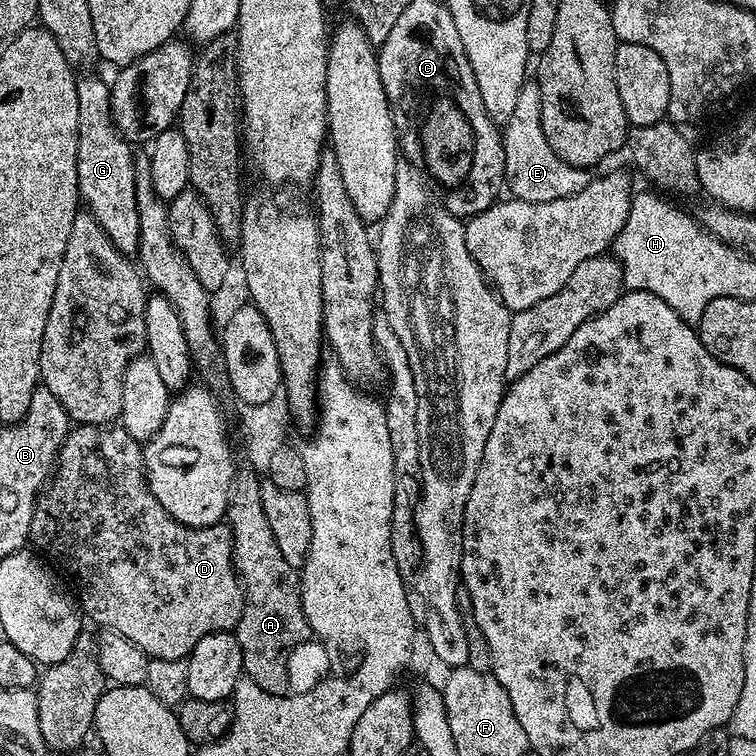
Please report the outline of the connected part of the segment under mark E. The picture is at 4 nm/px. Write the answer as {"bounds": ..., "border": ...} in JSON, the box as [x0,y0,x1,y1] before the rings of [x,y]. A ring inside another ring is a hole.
{"bounds":[502,82,589,202],"border":[[[525,82],[522,90],[518,90],[514,114],[510,114],[510,118],[502,125],[502,139],[504,183],[515,199],[522,202],[554,202],[558,198],[570,198],[588,185],[589,169],[575,168],[562,162],[562,158],[550,150],[550,142],[546,142],[546,134],[542,130],[542,94],[539,84]]]}

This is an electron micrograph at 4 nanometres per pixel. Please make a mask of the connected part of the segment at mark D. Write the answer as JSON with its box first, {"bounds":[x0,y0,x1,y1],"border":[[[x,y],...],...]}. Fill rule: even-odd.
{"bounds":[30,424,244,660],"border":[[[76,424],[69,431],[57,455],[56,467],[46,487],[36,500],[36,509],[30,522],[30,540],[33,545],[37,544],[35,547],[49,561],[57,560],[76,579],[76,584],[80,587],[78,604],[87,619],[89,616],[94,623],[101,624],[99,626],[101,629],[122,634],[122,638],[130,638],[130,642],[134,642],[134,646],[138,646],[153,660],[158,658],[183,660],[194,650],[194,646],[198,646],[198,642],[202,642],[202,638],[206,638],[206,634],[232,632],[242,618],[244,589],[239,576],[236,575],[236,564],[232,561],[232,531],[224,522],[205,528],[191,528],[170,518],[170,514],[166,514],[166,510],[162,510],[162,502],[158,502],[158,498],[154,498],[148,485],[148,479],[144,473],[144,450],[141,441],[130,438],[130,434],[122,426]]]}

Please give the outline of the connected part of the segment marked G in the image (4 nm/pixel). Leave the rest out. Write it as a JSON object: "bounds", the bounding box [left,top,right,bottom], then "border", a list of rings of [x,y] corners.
{"bounds":[76,75,140,254],"border":[[[81,75],[76,81],[78,90],[78,186],[81,201],[87,211],[100,223],[110,242],[125,254],[132,254],[140,247],[140,219],[136,201],[136,166],[134,163],[133,145],[121,136],[116,129],[112,113],[112,89],[109,81],[99,80],[96,76]]]}

